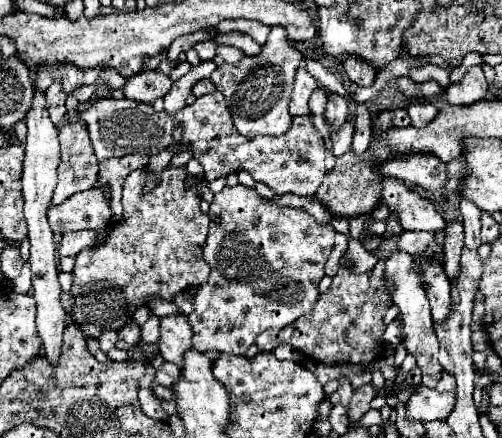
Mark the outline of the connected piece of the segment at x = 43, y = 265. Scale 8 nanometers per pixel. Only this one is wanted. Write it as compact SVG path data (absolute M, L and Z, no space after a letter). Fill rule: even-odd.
M36 89L32 105L26 113L28 123L28 137L26 137L26 159L24 159L24 173L22 173L22 195L24 195L24 219L28 223L28 241L30 241L30 269L32 269L32 289L34 299L38 303L38 335L44 343L44 357L50 363L56 363L60 357L62 347L62 333L66 327L68 313L60 305L60 285L58 285L58 253L54 243L54 233L48 223L48 209L52 207L52 191L56 187L56 167L60 159L58 147L58 131L48 117L46 111L46 93Z

